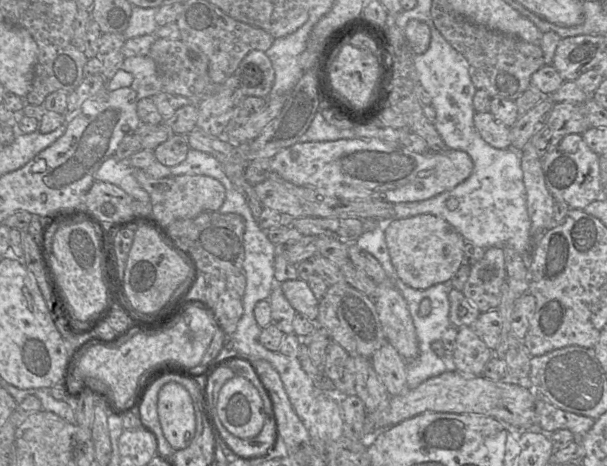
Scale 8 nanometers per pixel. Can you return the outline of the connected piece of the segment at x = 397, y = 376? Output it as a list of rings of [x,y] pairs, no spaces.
[[[385,342],[370,361],[391,396],[408,390],[407,361],[390,342]]]

